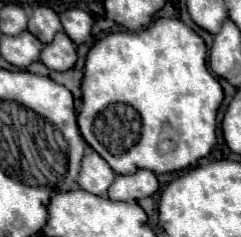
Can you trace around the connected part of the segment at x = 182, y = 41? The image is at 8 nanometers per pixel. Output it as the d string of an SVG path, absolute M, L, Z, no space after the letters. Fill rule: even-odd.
M157 18L145 30L113 32L101 38L87 54L81 90L83 108L77 116L81 136L117 174L133 174L141 168L155 174L185 170L209 156L215 144L217 112L224 93L207 68L203 38L177 18ZM171 137L177 139L177 146L168 142Z

